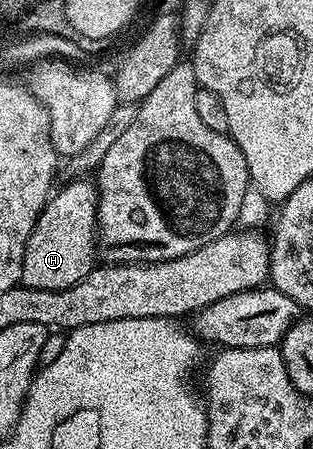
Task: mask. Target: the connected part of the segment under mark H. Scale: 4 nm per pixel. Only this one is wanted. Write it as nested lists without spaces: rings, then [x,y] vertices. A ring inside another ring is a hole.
[[[88,178],[75,179],[64,184],[66,187],[54,190],[49,196],[45,208],[35,221],[35,229],[31,229],[31,237],[27,241],[27,249],[23,253],[23,273],[21,283],[31,289],[71,289],[87,273],[91,273],[95,260],[99,255],[97,237],[97,185]]]

